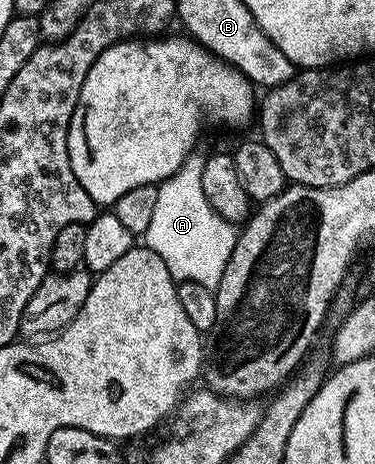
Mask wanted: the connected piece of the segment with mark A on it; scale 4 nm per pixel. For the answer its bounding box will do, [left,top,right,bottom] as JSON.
[144,150,238,290]

